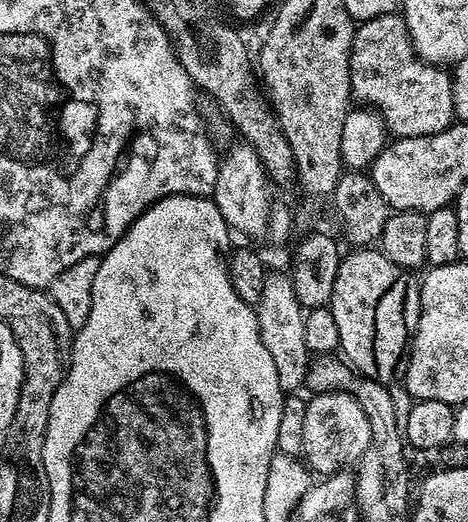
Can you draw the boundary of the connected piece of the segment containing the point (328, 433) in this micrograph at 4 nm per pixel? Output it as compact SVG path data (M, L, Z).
M318 393L308 401L302 457L313 474L336 473L359 462L370 443L370 423L367 422L366 412L350 394Z

